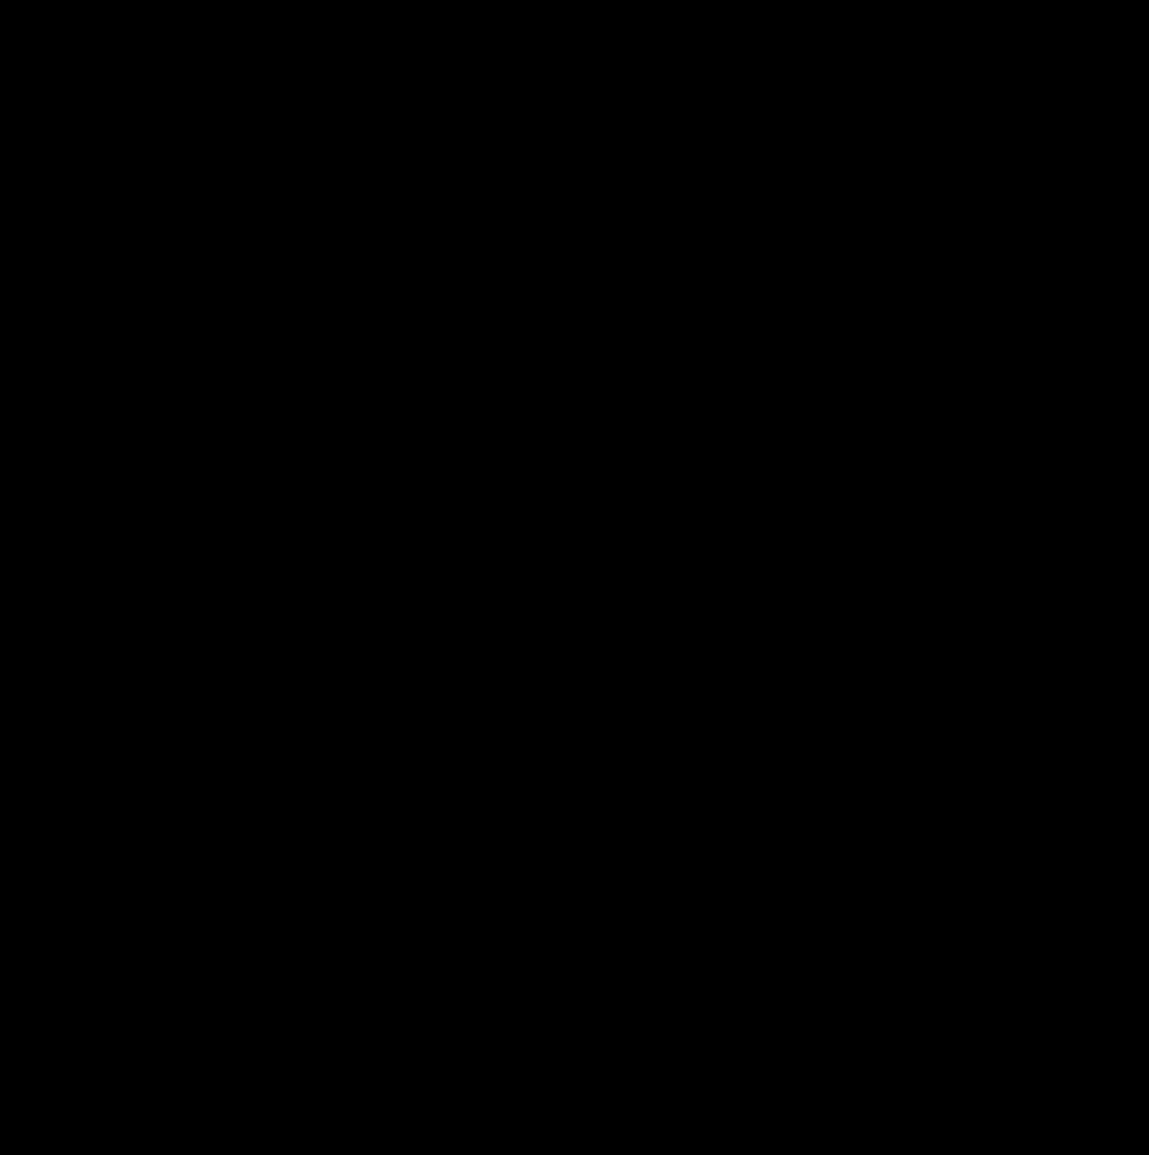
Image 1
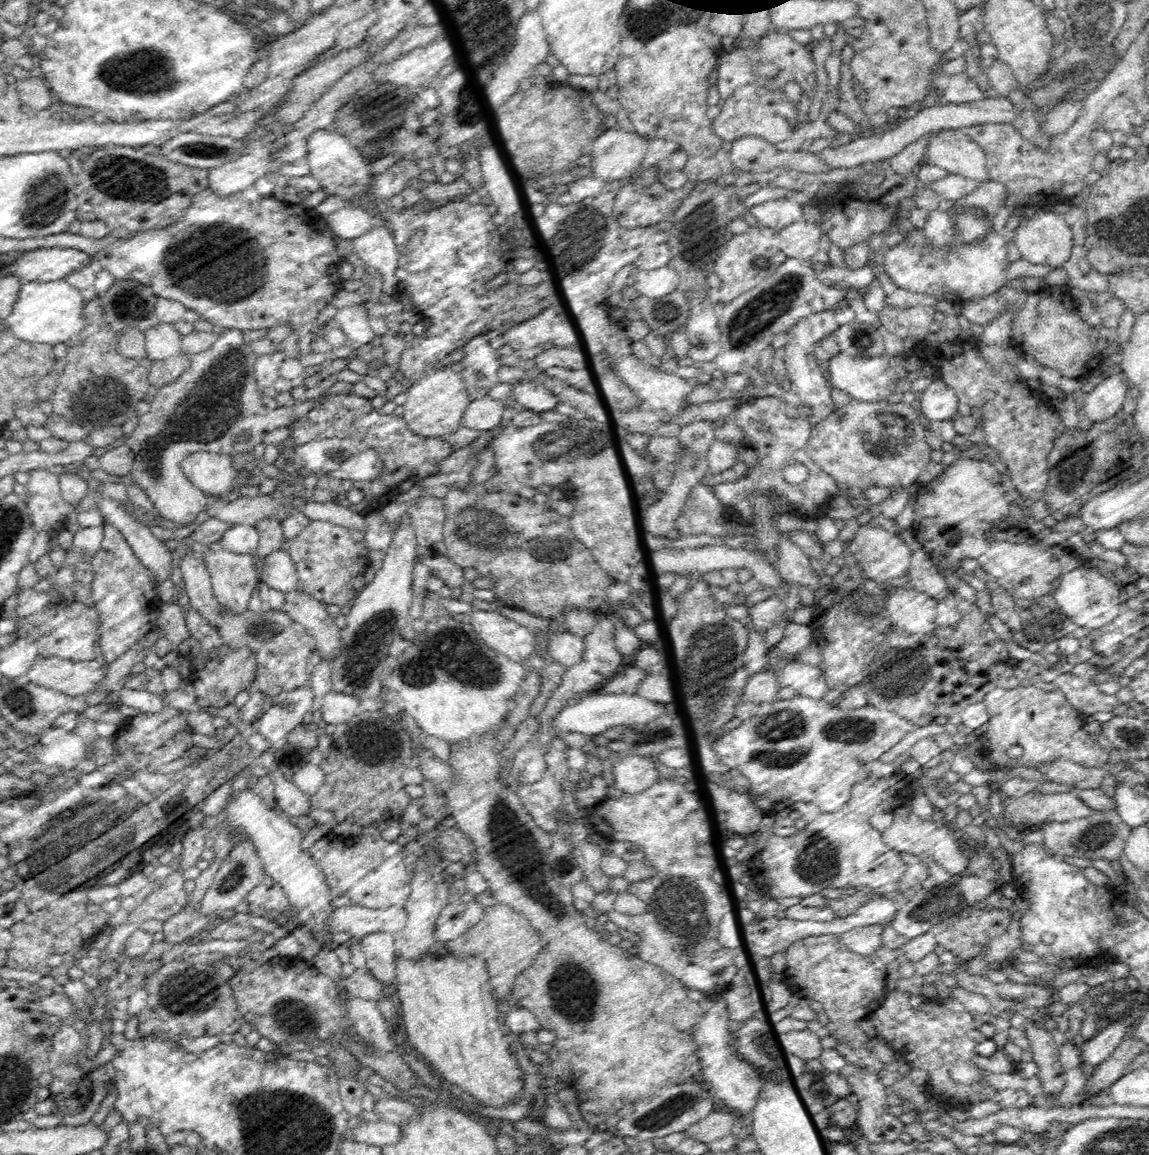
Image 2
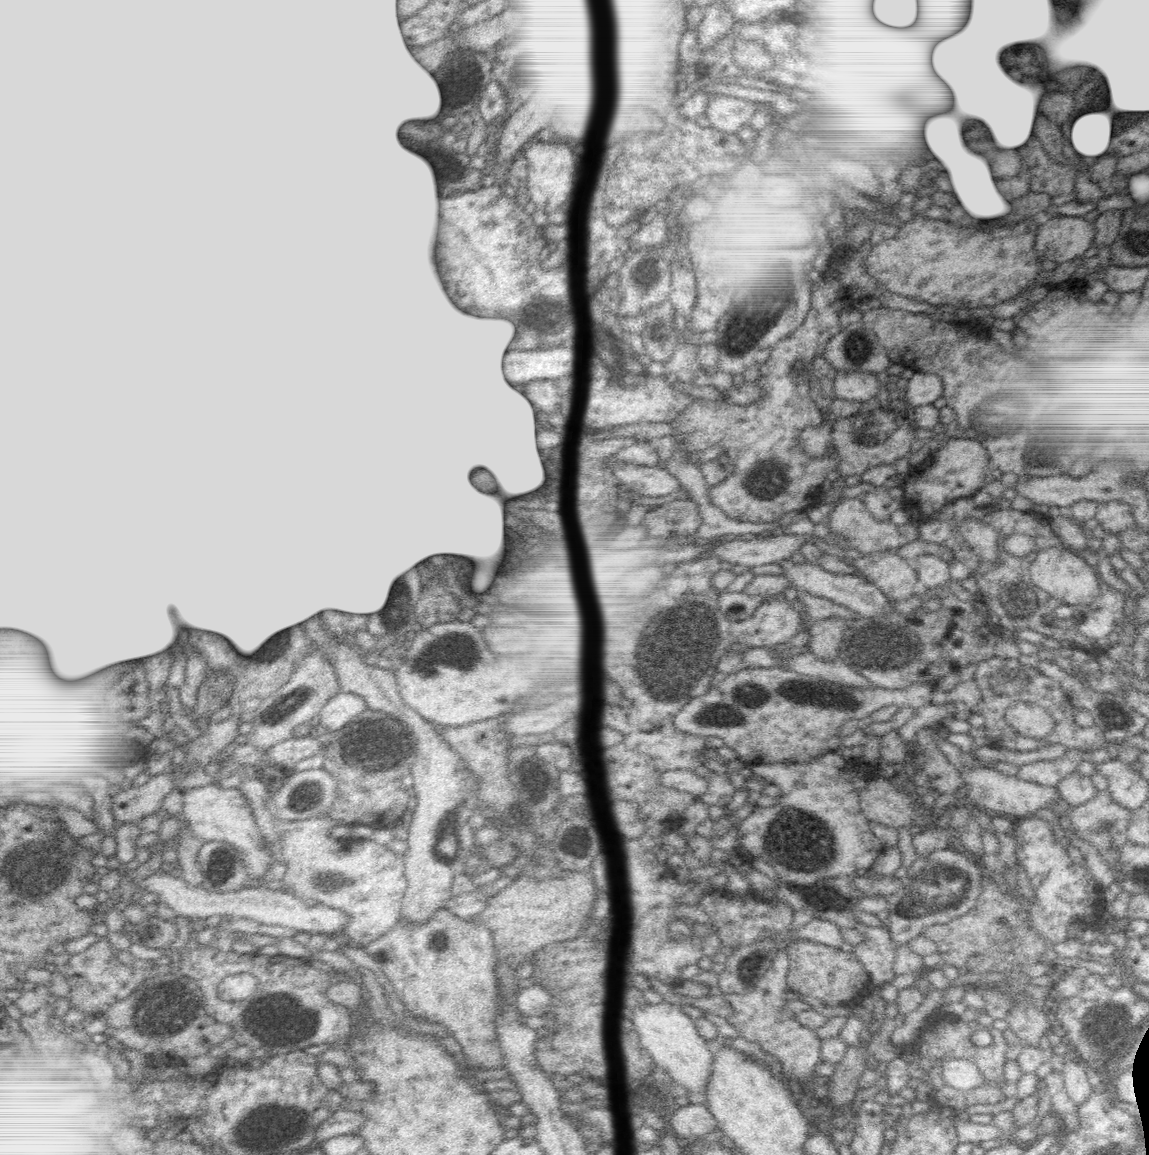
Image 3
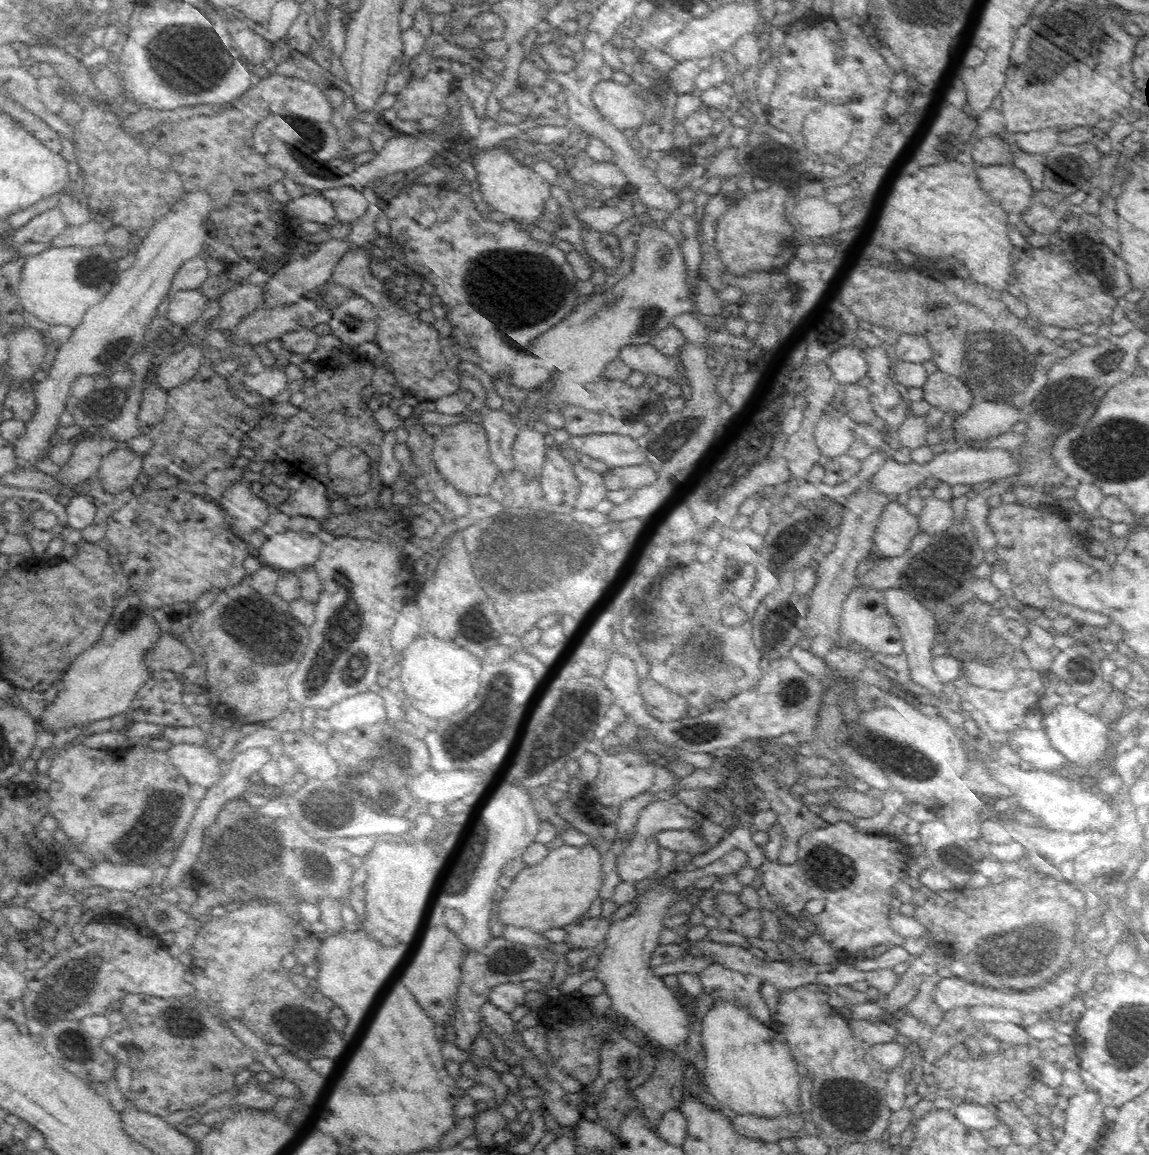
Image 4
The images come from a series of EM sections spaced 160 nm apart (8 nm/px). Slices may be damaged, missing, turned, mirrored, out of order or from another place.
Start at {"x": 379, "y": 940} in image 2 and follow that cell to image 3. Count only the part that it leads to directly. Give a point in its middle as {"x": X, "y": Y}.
{"x": 355, "y": 876}

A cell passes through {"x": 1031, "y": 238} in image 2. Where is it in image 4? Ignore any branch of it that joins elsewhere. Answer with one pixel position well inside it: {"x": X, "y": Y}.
{"x": 1009, "y": 186}

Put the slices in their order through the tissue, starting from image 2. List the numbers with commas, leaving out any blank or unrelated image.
2, 3, 4

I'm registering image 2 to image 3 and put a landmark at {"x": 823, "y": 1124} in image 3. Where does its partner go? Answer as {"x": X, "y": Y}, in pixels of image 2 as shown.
{"x": 827, "y": 1120}

